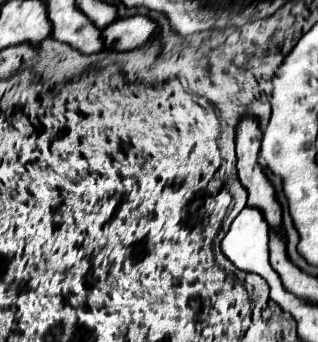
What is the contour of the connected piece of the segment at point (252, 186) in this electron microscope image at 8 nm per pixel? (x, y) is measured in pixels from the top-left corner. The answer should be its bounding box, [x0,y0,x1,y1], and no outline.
[237,119,283,231]

